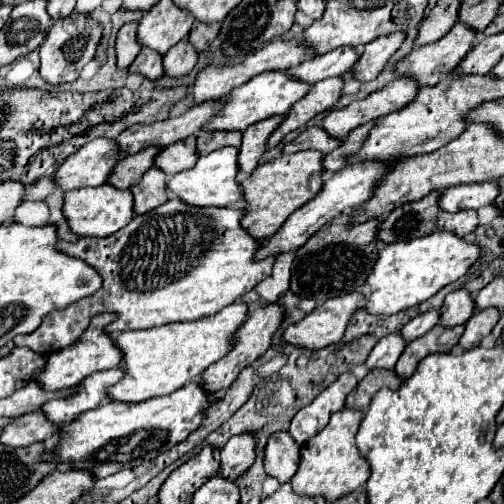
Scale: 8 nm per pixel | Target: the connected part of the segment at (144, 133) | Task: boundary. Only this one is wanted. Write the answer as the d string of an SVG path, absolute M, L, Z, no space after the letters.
M203 102L203 106L193 106L177 118L167 118L153 124L135 124L121 132L115 142L125 154L137 154L139 150L149 146L165 148L179 142L181 138L197 134L199 126L203 126L203 122L207 122L207 118L215 114L215 106L219 106L219 102Z

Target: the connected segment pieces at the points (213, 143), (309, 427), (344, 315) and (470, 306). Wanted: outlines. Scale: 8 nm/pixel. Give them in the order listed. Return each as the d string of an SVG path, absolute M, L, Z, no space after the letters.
M199 132L197 134L197 156L205 156L217 148L223 148L223 146L235 146L239 148L239 138L241 138L241 132L239 134L207 134L207 132Z
M345 372L333 384L329 384L327 390L315 398L315 402L299 410L289 428L293 438L299 444L305 444L309 438L319 434L327 426L331 414L345 406L345 398L353 388L357 388L357 382L359 380L353 376L353 372Z
M361 292L335 296L325 304L317 306L301 322L291 324L283 332L283 340L287 344L307 350L319 350L329 344L337 344L345 334L345 326L351 314L359 310L359 306L363 306Z
M455 290L447 294L445 304L441 308L441 324L443 326L457 326L465 324L475 312L475 302L469 290Z

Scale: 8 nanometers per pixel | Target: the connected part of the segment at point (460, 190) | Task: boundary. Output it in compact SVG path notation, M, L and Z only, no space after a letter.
M481 182L481 184L463 184L451 186L441 190L439 194L439 208L445 212L461 212L461 210L477 210L485 204L491 204L499 194L495 182Z

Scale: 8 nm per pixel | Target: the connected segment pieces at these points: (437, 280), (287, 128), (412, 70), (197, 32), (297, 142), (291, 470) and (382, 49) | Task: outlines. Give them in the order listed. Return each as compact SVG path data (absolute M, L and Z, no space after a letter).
M433 232L423 238L387 244L381 248L375 266L367 276L365 284L369 286L369 296L363 310L369 314L397 314L405 308L417 306L467 274L475 258L479 258L479 248L465 238L455 238L455 234Z
M327 78L327 80L311 86L311 90L299 102L295 102L295 106L291 106L291 110L287 112L283 122L273 130L271 138L267 140L267 146L275 148L285 134L307 124L315 114L331 110L331 106L341 96L341 86L343 86L341 78Z
M457 22L439 42L417 48L399 60L395 72L399 78L413 78L419 88L435 86L443 74L451 74L457 68L467 50L471 50L475 36L477 32Z
M197 22L195 28L193 28L191 34L189 34L189 42L201 52L201 50L205 50L205 48L217 38L219 30L221 30L221 24L217 24L217 22L215 22L215 24Z
M311 126L311 128L303 130L293 142L285 144L283 154L293 154L293 152L301 152L301 150L319 150L321 154L327 154L327 152L335 150L335 146L339 146L337 138L331 138L319 126Z
M275 432L267 442L265 470L279 482L289 482L299 468L299 448L289 432Z
M403 32L399 34L387 34L383 38L377 38L363 46L361 56L357 58L353 66L353 74L361 82L373 80L387 64L387 60L393 56L393 52L401 46L403 42Z

